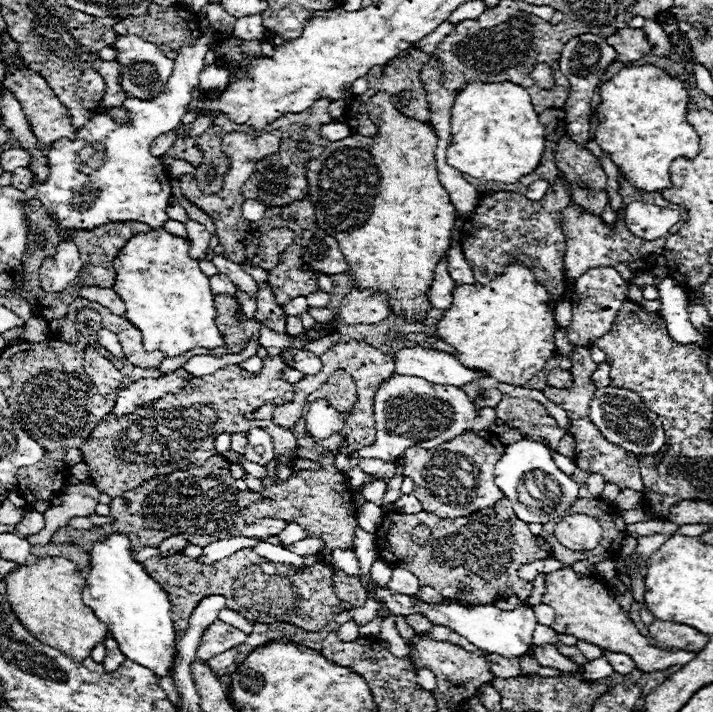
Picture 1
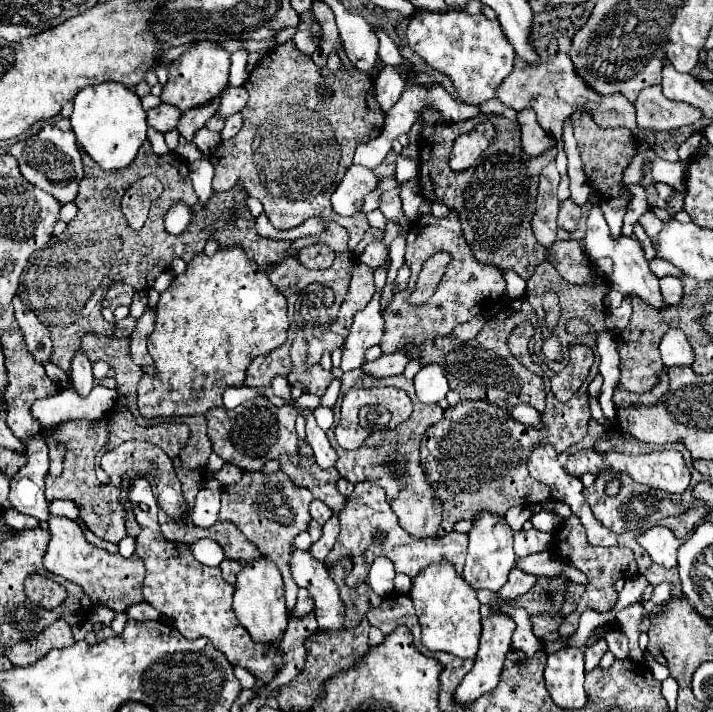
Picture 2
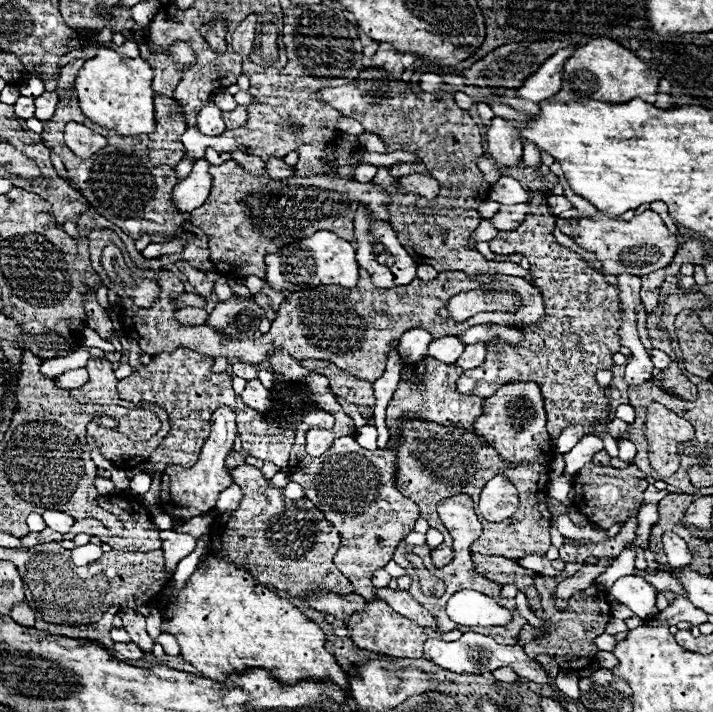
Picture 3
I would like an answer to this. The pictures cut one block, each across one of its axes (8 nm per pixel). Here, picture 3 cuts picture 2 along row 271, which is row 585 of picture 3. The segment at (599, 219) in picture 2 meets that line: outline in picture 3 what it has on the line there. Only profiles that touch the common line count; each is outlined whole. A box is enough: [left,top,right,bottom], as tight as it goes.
[610,576,658,620]

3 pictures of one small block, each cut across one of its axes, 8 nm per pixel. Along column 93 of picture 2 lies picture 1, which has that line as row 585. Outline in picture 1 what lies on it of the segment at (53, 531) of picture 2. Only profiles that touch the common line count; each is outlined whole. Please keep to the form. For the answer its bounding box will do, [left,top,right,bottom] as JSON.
[542,568,696,672]

